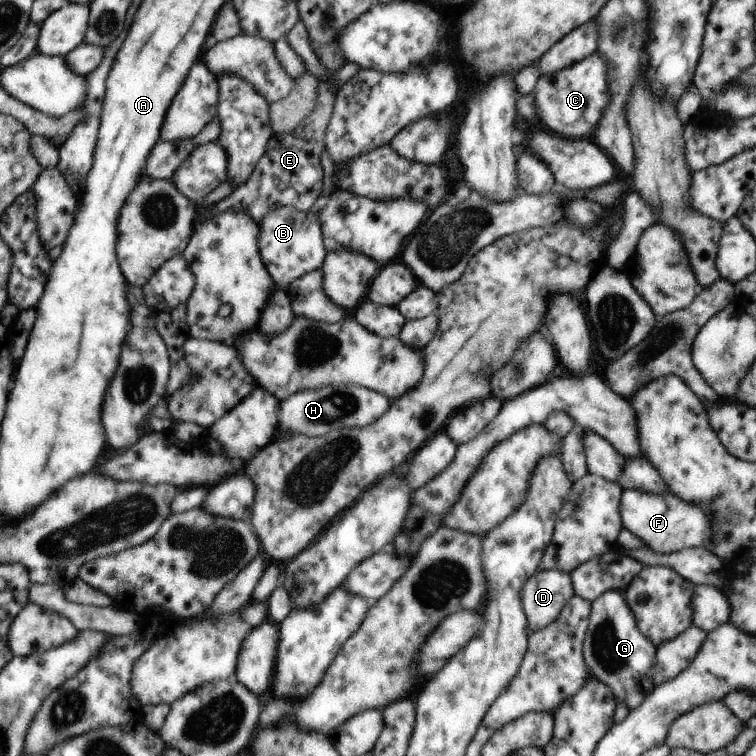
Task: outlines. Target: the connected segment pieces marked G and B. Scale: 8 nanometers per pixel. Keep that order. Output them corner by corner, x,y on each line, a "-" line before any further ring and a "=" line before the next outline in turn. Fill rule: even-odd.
606,592
592,602
592,614
583,642
583,656
591,676
608,684
616,702
626,704
630,710
638,708
640,702
652,692
654,684
653,670
656,666
656,648
650,640
646,640
638,628
630,608
624,602
624,596
618,592
=
280,206
275,207
261,220
258,237
259,253
278,289
286,288
302,274
307,275
321,268
327,250
323,243
320,219
317,218
317,214
315,209
304,212

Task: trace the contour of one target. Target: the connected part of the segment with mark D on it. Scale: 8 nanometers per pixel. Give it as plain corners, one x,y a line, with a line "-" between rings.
556,569
534,573
520,591
529,632
551,625
572,596
574,590
568,574

